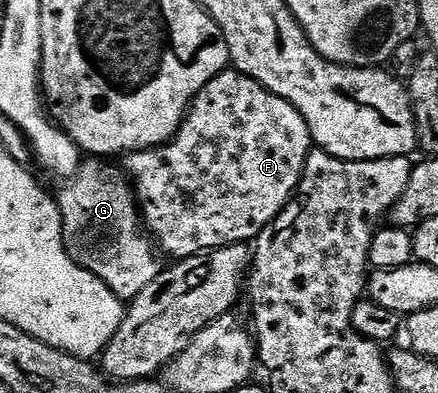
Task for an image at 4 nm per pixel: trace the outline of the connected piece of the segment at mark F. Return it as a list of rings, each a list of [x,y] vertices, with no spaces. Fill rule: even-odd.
[[[229,68],[200,89],[188,107],[183,124],[169,142],[148,150],[131,151],[122,166],[135,189],[145,231],[154,242],[156,237],[155,245],[161,251],[164,249],[172,260],[179,260],[220,246],[255,240],[288,205],[313,149],[312,133],[294,104],[282,100],[282,96],[270,92],[250,76]]]

